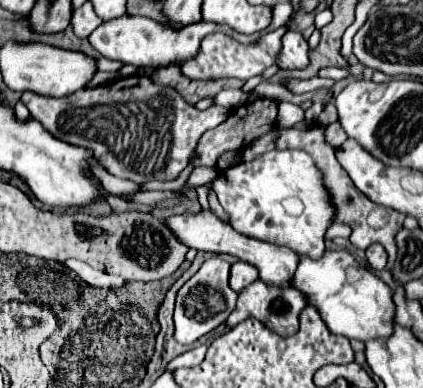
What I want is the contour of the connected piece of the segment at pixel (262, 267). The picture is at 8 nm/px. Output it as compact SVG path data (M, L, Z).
M201 210L199 214L169 216L165 220L165 224L173 232L173 236L177 236L177 240L181 244L185 244L187 248L213 252L213 254L231 254L231 256L235 256L235 258L239 258L247 264L253 264L259 270L259 278L267 284L287 286L289 278L291 278L291 274L293 274L293 270L297 268L297 262L299 262L299 256L293 250L289 250L287 246L279 246L279 244L249 238L249 236L237 232L231 224L219 220L211 210Z

